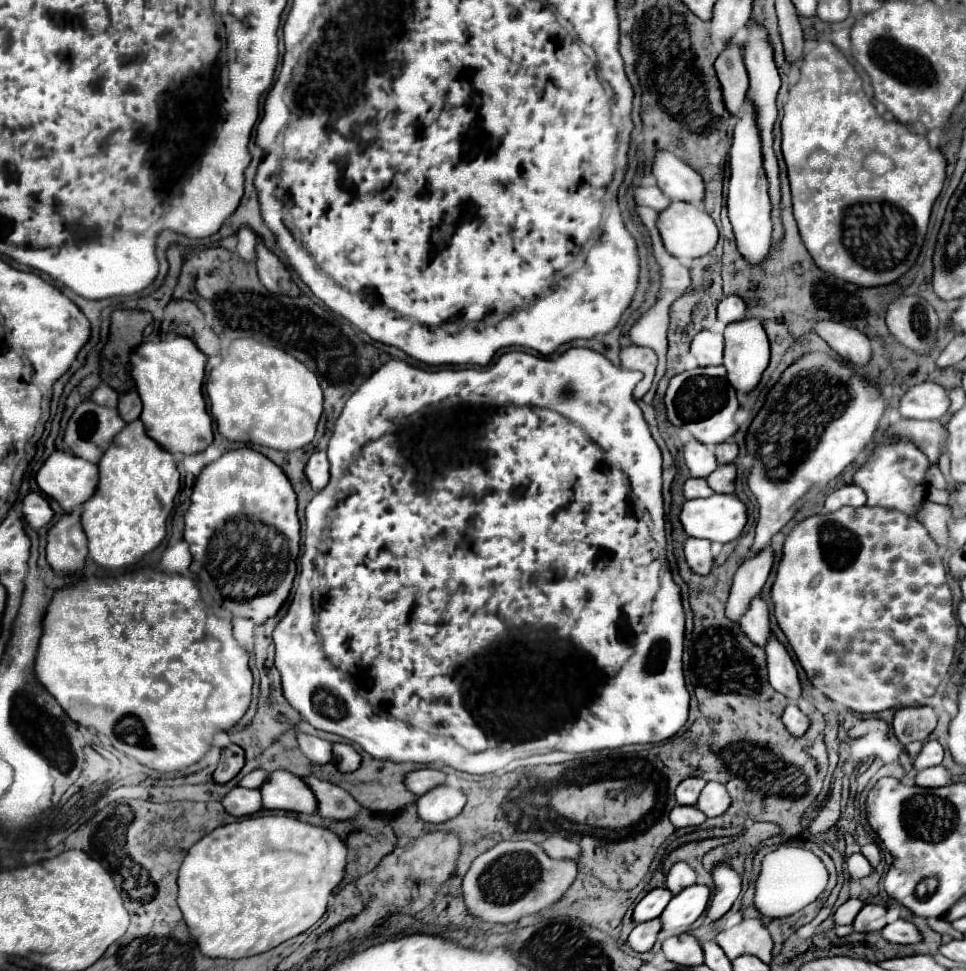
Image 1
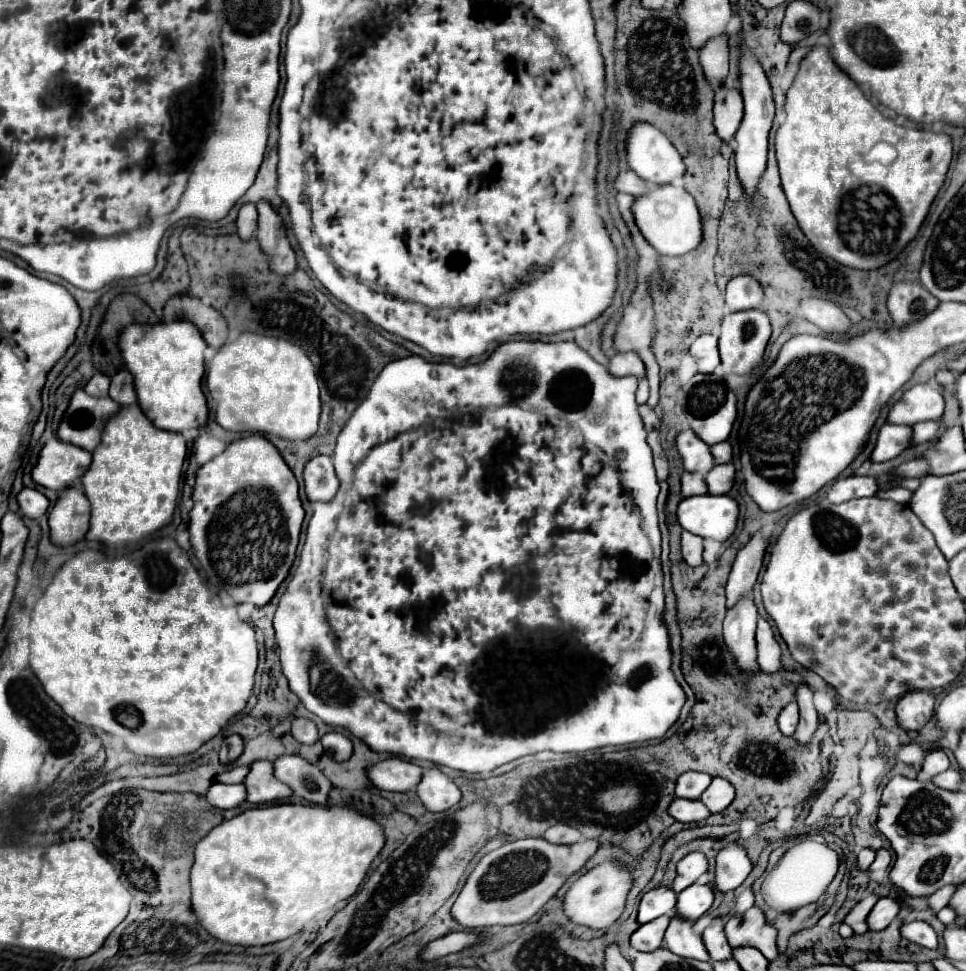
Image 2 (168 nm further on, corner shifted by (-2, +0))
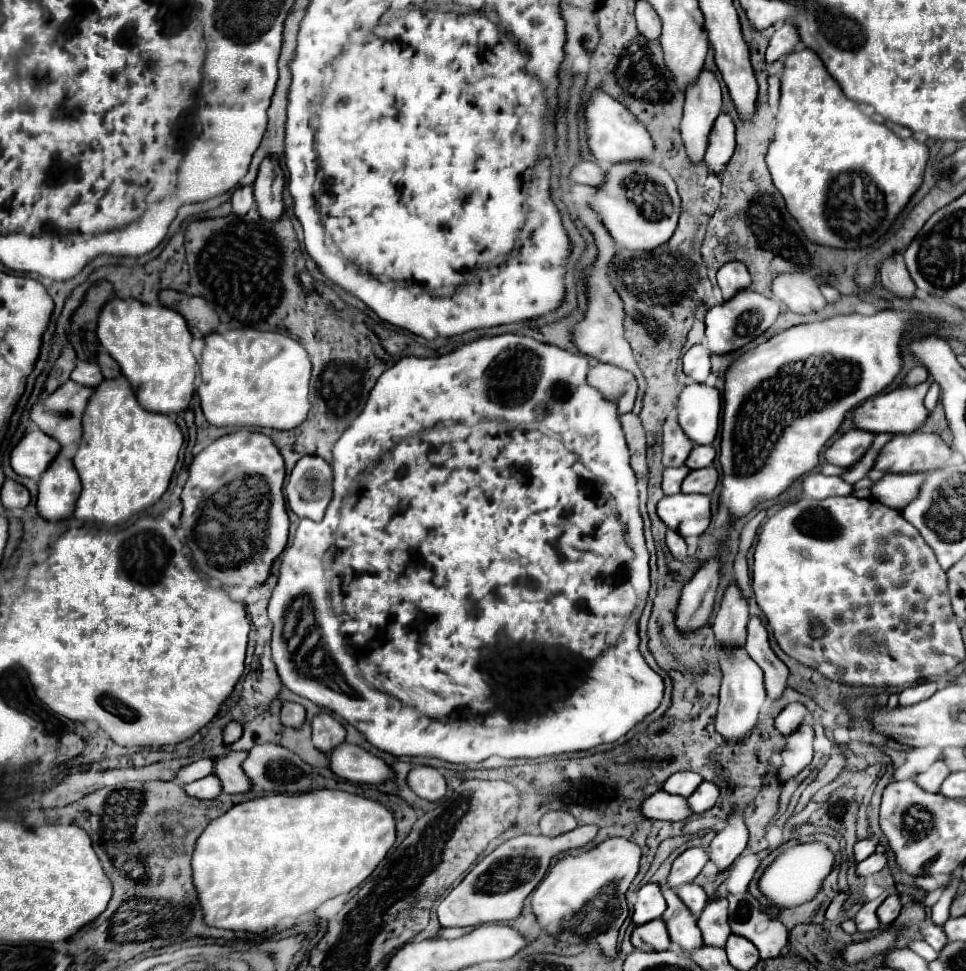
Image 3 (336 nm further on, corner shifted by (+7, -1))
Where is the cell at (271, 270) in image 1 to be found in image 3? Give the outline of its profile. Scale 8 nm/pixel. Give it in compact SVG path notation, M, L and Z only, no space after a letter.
M274 156L266 158L260 164L258 178L252 188L254 188L254 200L256 200L258 214L266 222L278 222L284 212L284 206L282 206L284 178L282 178L282 170L278 166L278 160Z

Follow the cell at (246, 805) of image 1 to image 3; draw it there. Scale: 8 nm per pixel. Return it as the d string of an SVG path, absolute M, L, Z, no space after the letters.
M206 776L202 780L186 784L184 788L186 788L188 796L198 798L198 800L214 800L222 792L222 784L220 784L218 776Z

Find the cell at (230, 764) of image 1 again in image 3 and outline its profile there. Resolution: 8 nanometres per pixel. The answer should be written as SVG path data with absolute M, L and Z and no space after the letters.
M230 722L230 724L224 728L224 744L226 744L226 746L234 744L240 736L242 736L242 726L240 726L238 722Z

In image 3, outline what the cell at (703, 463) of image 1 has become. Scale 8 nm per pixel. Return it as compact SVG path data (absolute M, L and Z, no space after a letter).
M668 418L664 422L664 446L662 448L664 448L662 464L668 468L684 466L694 448L692 440L682 432L676 418Z

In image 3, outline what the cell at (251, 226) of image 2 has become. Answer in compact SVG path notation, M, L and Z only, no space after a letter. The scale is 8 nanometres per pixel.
M240 186L232 194L232 212L236 216L244 216L250 208L254 206L254 196L252 196L252 186Z

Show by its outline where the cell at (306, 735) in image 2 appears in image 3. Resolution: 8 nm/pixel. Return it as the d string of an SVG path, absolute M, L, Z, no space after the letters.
M284 702L282 712L280 712L280 720L288 728L300 728L304 724L304 720L306 720L306 710L300 704Z

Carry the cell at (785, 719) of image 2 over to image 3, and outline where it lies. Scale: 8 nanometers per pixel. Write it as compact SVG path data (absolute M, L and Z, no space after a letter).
M792 702L792 704L786 704L780 714L774 718L774 728L782 734L782 736L788 736L794 728L798 728L798 724L802 720L810 720L812 714L806 710L804 704L798 704L798 702Z

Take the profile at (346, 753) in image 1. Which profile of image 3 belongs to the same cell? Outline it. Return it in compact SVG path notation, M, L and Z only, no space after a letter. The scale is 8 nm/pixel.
M322 712L312 720L312 744L320 752L330 752L332 748L344 742L346 730L344 726L332 718L332 714Z

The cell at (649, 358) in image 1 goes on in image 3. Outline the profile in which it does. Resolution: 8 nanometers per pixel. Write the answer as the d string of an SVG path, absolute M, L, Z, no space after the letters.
M598 364L598 366L590 368L588 382L594 388L598 388L600 392L604 392L606 398L616 398L620 392L624 392L624 396L618 402L620 414L630 412L634 408L638 384L630 372L614 366L614 364Z

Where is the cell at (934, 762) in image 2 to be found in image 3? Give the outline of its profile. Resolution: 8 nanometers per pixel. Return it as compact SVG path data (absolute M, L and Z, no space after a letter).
M936 760L926 772L918 774L918 776L914 778L914 782L916 782L918 786L922 786L924 790L928 790L928 792L938 792L942 780L944 780L948 774L950 774L948 766L946 766L942 760Z

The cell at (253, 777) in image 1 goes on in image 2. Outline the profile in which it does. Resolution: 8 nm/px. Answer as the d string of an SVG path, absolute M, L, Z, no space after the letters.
M233 767L233 769L219 773L217 781L221 781L221 783L243 783L247 771L249 771L249 767Z

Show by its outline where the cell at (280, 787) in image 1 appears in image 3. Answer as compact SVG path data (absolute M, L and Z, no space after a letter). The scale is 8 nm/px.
M232 752L216 760L216 776L220 778L226 794L246 794L254 788L250 784L250 778L242 770L244 758L246 758L246 752Z

